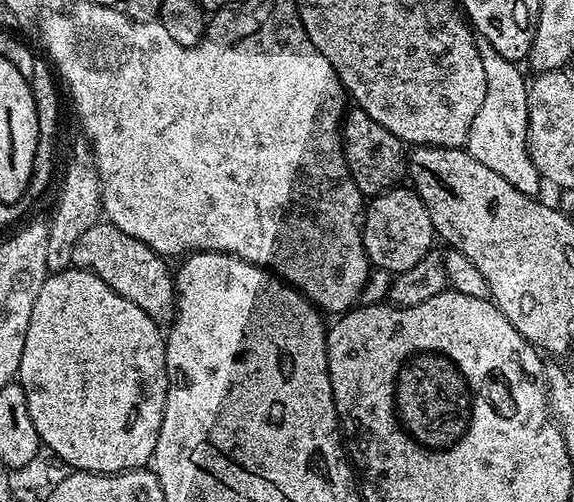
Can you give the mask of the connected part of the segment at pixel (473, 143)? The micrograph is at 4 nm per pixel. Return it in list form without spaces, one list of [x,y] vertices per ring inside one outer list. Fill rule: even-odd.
[[[476,37],[478,55],[482,59],[482,71],[486,74],[486,99],[482,99],[482,108],[478,115],[474,115],[474,123],[470,123],[470,135],[468,136],[467,150],[478,163],[483,163],[485,167],[490,167],[490,171],[502,175],[510,187],[518,187],[527,197],[536,197],[539,194],[542,178],[538,167],[530,159],[528,150],[528,86],[529,82],[524,81],[524,73],[521,66],[510,59],[502,59],[494,47],[490,47],[490,42],[485,37]]]

